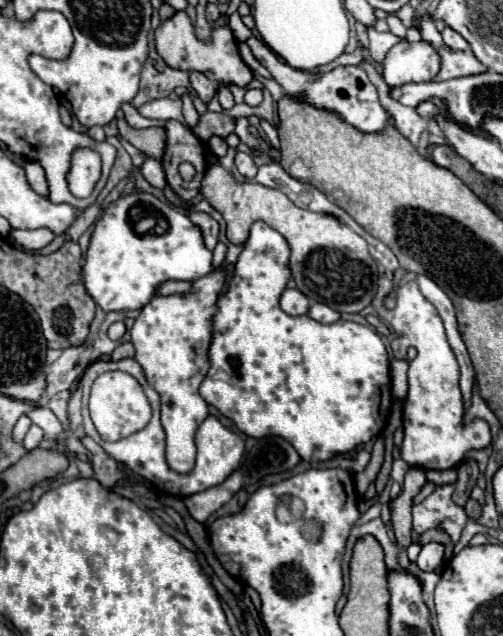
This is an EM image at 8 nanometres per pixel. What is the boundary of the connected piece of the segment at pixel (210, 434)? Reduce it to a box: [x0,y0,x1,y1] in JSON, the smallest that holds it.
[82,359,244,497]

